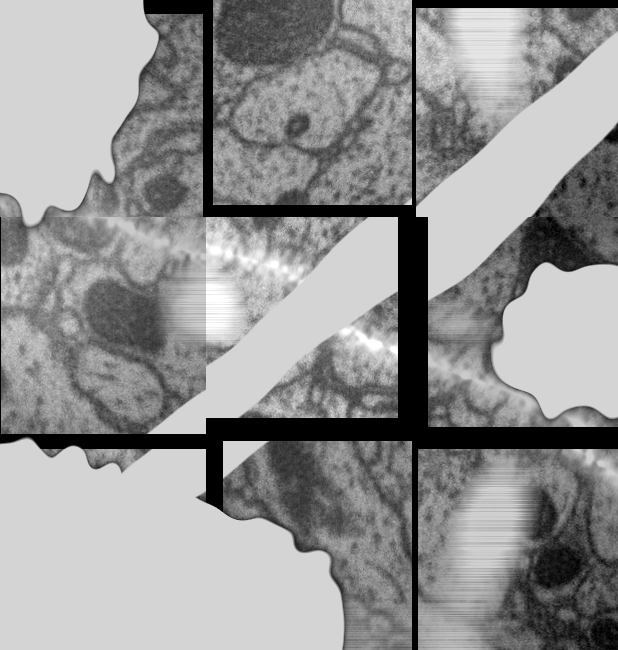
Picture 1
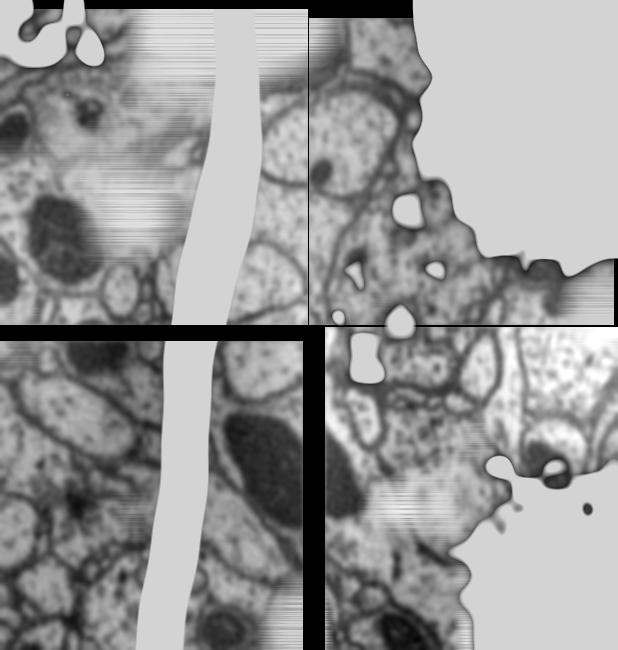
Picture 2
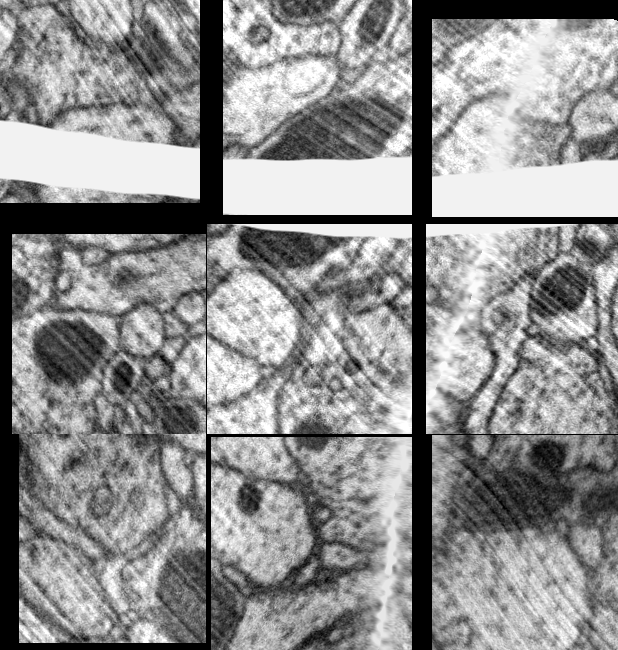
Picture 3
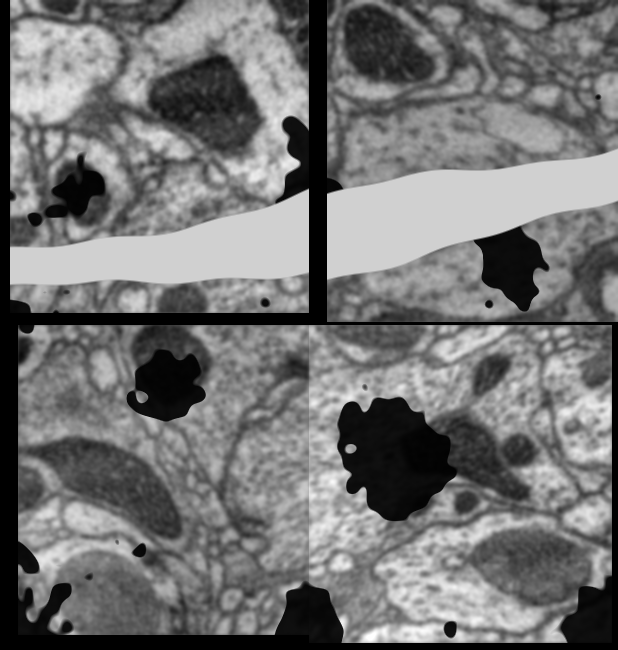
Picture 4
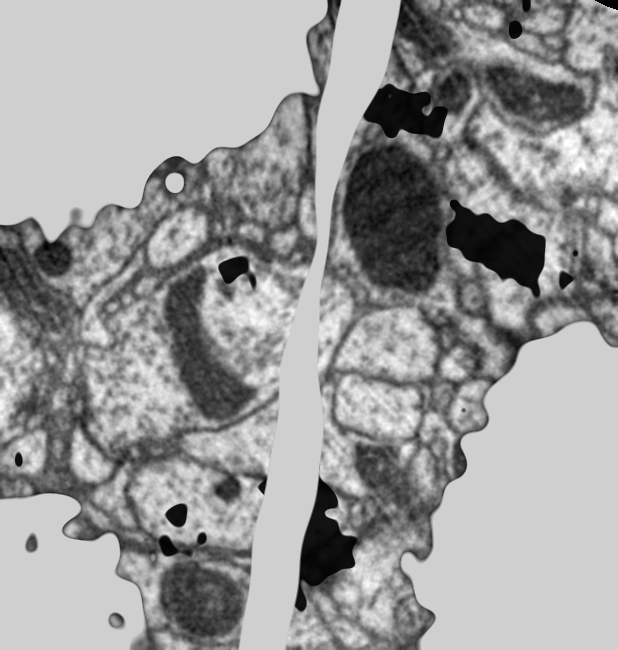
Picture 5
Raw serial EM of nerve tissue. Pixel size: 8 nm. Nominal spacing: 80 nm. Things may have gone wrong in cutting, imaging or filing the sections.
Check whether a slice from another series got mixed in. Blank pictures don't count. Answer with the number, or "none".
4

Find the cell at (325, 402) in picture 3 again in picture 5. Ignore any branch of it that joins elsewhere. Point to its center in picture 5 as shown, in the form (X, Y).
(216, 343)

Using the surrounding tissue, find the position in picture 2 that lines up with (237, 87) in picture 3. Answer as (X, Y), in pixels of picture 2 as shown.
(141, 518)

